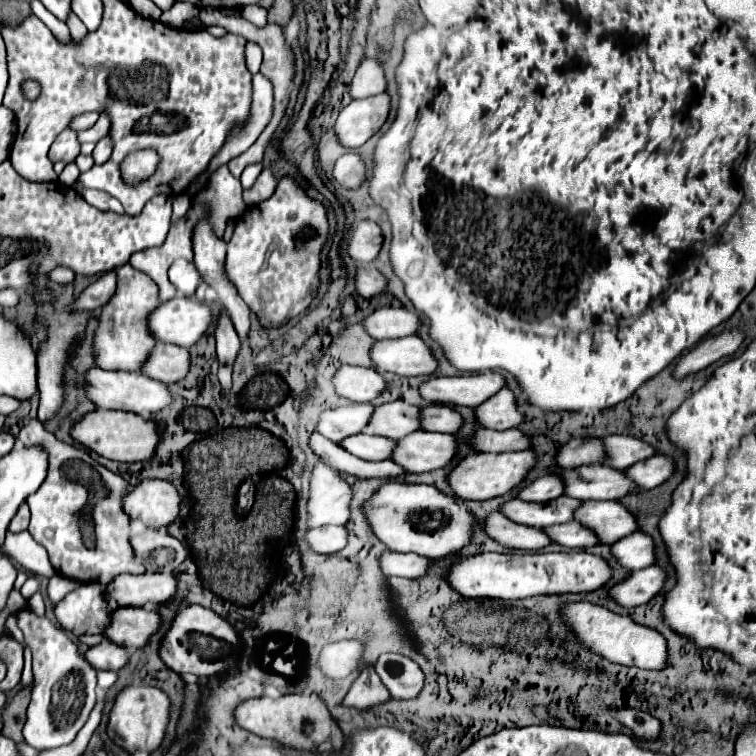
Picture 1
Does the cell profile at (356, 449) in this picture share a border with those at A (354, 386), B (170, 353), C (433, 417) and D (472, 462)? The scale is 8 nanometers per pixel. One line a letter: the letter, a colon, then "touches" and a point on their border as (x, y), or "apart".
A: apart
B: apart
C: apart
D: apart

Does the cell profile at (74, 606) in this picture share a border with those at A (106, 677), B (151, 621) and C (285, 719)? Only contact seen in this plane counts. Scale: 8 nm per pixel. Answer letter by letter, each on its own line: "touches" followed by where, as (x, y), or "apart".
A: apart
B: touches (109, 619)
C: apart

